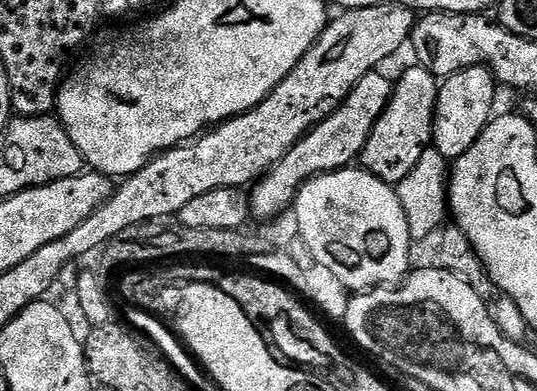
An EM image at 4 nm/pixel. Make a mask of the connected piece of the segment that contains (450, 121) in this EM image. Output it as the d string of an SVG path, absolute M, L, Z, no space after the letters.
M470 67L453 73L439 84L435 106L435 124L431 134L433 145L447 158L454 161L469 153L481 133L496 114L495 90L497 84L490 67Z

